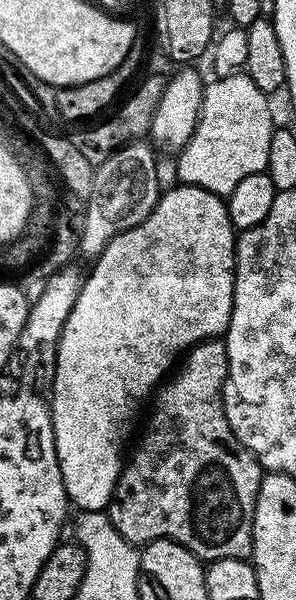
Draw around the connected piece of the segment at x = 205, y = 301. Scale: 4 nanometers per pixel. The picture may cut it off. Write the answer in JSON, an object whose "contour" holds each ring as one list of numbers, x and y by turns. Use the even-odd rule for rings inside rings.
{"contour":[[177,184,175,186,176,189,172,189,169,193,166,191,161,192,159,194,158,200,153,204,152,211,148,215,147,218,140,224,133,224,131,228,126,229,124,232,117,233,117,235,109,240,108,245,105,246,103,250,98,253,98,256,95,258,96,266,92,269,92,274,87,274,84,277,84,286,80,289,80,294,78,295,78,299,74,303,74,307,72,308,72,316,66,319,66,327,62,331,62,335,60,336,60,344,56,347,56,366,52,372,52,378,50,381,50,404,52,407,51,413,51,423,54,427,54,437,55,437,55,453,56,458,59,463,59,470,62,471,62,483,66,487,66,495,68,496,69,502,73,506,77,505,77,510,86,512,86,513,99,513,101,511,107,510,108,504,112,502,112,496,114,495,114,491,116,490,116,484,118,483,118,479,120,478,120,472,124,466,124,445,126,443,126,437,130,431,130,427,132,425,132,421,144,399,144,396,147,395,148,392,151,391,152,385,156,385,160,381,160,376,163,375,164,369,168,369,172,364,176,361,176,356,179,355,183,349,188,349,191,345,196,345,199,341,204,341,207,337,216,337,219,338,221,334,225,332,228,328,228,324,230,323,230,315,232,314,232,292,234,292,235,287,232,279,235,275,235,259,236,259,236,240,238,238,238,233,235,228,232,226,232,221,228,215,228,207,225,201,225,198,219,197,218,195,214,195,210,191,206,191,202,187,194,187,193,185,181,185],[212,217,217,217,218,220,216,222,212,222]]}

